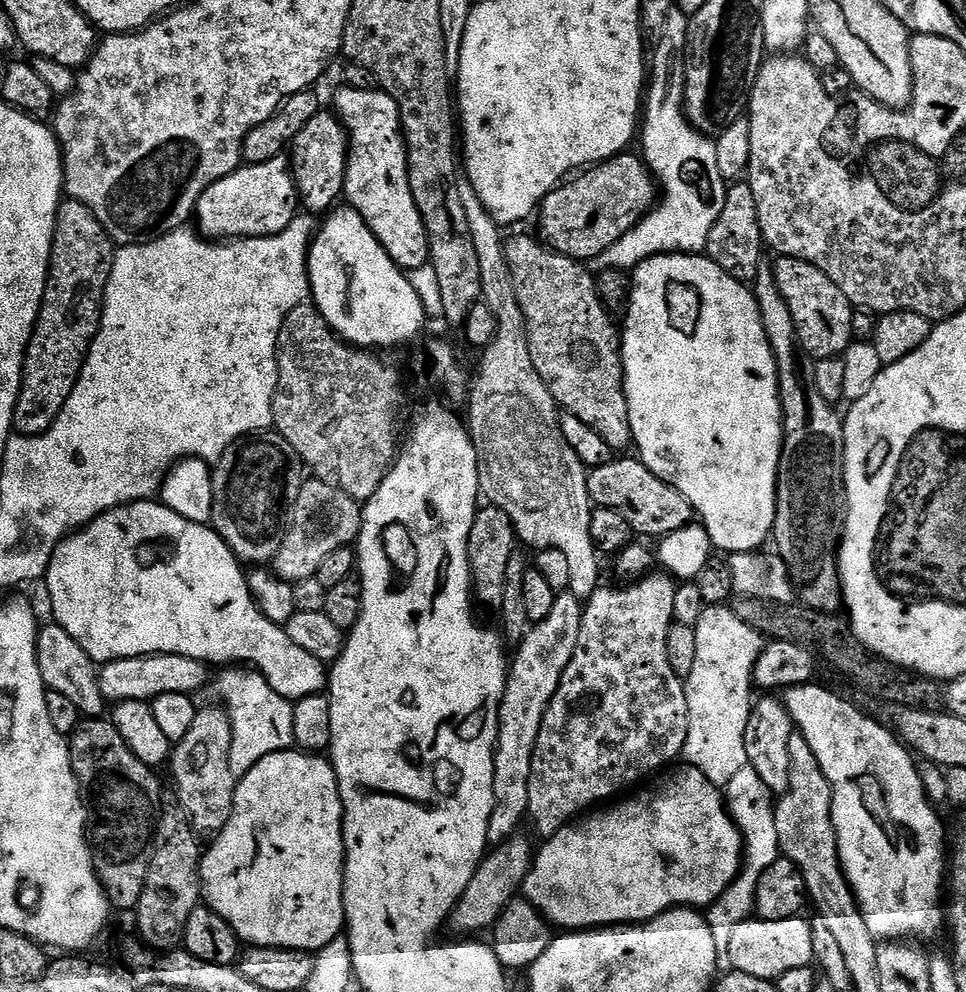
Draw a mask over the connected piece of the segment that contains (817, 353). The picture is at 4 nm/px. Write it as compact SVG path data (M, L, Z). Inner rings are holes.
M782 256L775 261L774 271L782 298L786 298L786 306L790 306L790 318L794 318L796 339L799 347L812 355L813 361L825 360L831 356L843 357L848 345L853 343L852 303L810 262L802 262L793 256Z

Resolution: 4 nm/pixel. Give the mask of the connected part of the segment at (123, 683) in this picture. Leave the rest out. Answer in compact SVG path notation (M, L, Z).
M135 656L113 660L99 669L100 689L105 701L158 699L164 694L192 696L208 680L209 665L185 656Z

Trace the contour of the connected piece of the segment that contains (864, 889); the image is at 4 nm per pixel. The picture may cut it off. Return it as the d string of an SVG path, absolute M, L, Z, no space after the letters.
M819 682L787 689L786 703L795 731L803 736L810 750L814 750L818 766L832 788L832 821L840 865L872 936L880 942L934 937L946 922L942 904L939 907L940 895L946 892L944 824L936 813L939 811L924 793L913 753L901 743L891 727L883 728L878 721L871 720L850 701L823 688Z

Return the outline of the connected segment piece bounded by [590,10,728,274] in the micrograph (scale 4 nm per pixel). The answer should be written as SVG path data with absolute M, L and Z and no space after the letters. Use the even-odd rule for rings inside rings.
M678 10L666 18L666 30L650 56L650 83L642 108L642 159L651 170L662 199L635 228L610 250L590 262L593 273L635 270L642 262L669 254L700 254L707 249L710 230L722 214L728 188L718 170L716 145L693 128L684 112L684 51L688 45L688 21ZM664 200L664 201L663 201Z

